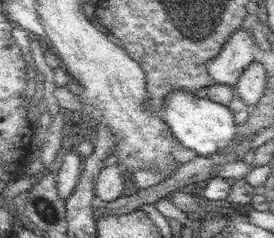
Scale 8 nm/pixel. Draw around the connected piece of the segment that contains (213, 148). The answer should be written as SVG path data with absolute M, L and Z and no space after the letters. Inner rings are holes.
M173 92L164 103L162 118L175 139L186 147L189 155L216 155L226 149L238 131L232 110L210 99L196 99L194 92Z

